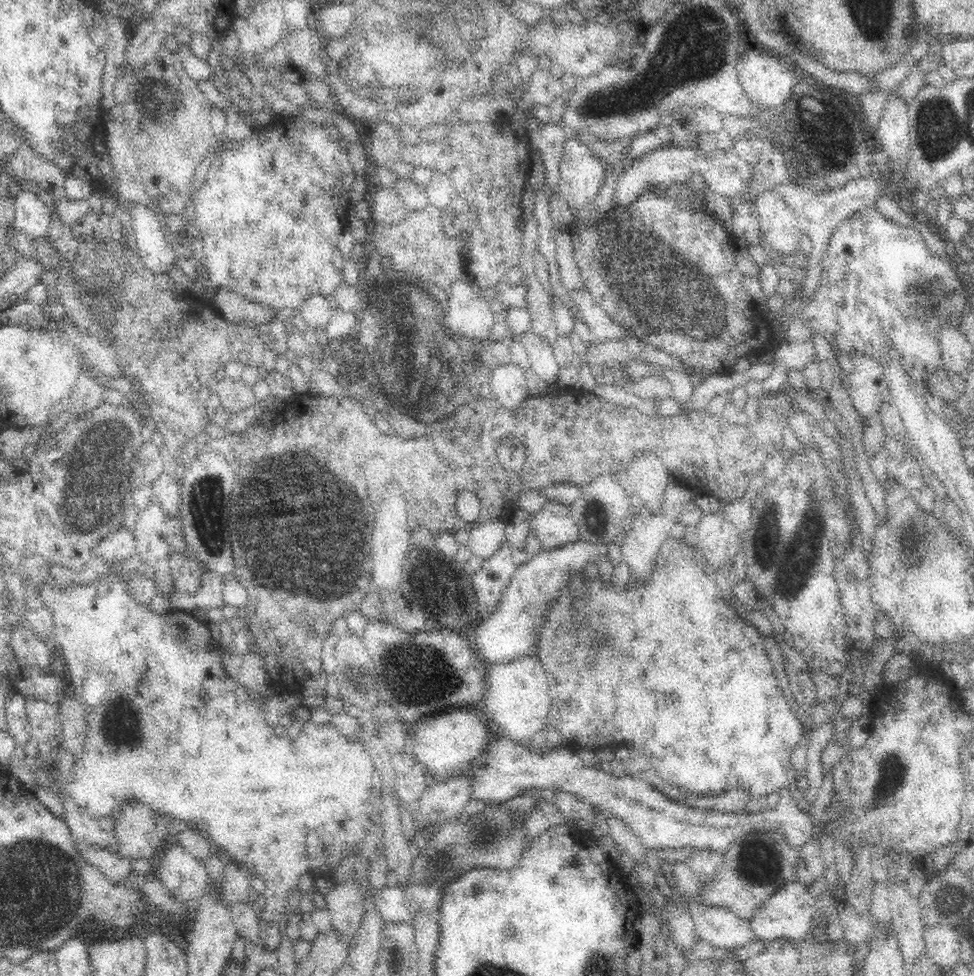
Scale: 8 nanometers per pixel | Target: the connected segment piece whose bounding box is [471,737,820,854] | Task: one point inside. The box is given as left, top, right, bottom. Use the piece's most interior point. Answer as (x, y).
(507, 768)

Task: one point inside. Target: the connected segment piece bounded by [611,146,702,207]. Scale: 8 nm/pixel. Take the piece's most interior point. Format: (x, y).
(664, 166)

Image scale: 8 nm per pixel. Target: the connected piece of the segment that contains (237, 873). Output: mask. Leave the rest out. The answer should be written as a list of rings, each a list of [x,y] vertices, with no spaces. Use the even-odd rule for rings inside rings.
[[[228,860],[224,870],[226,876],[222,878],[222,888],[220,888],[220,895],[224,897],[226,905],[233,906],[247,901],[252,891],[251,882],[254,877],[248,870],[245,866]]]

